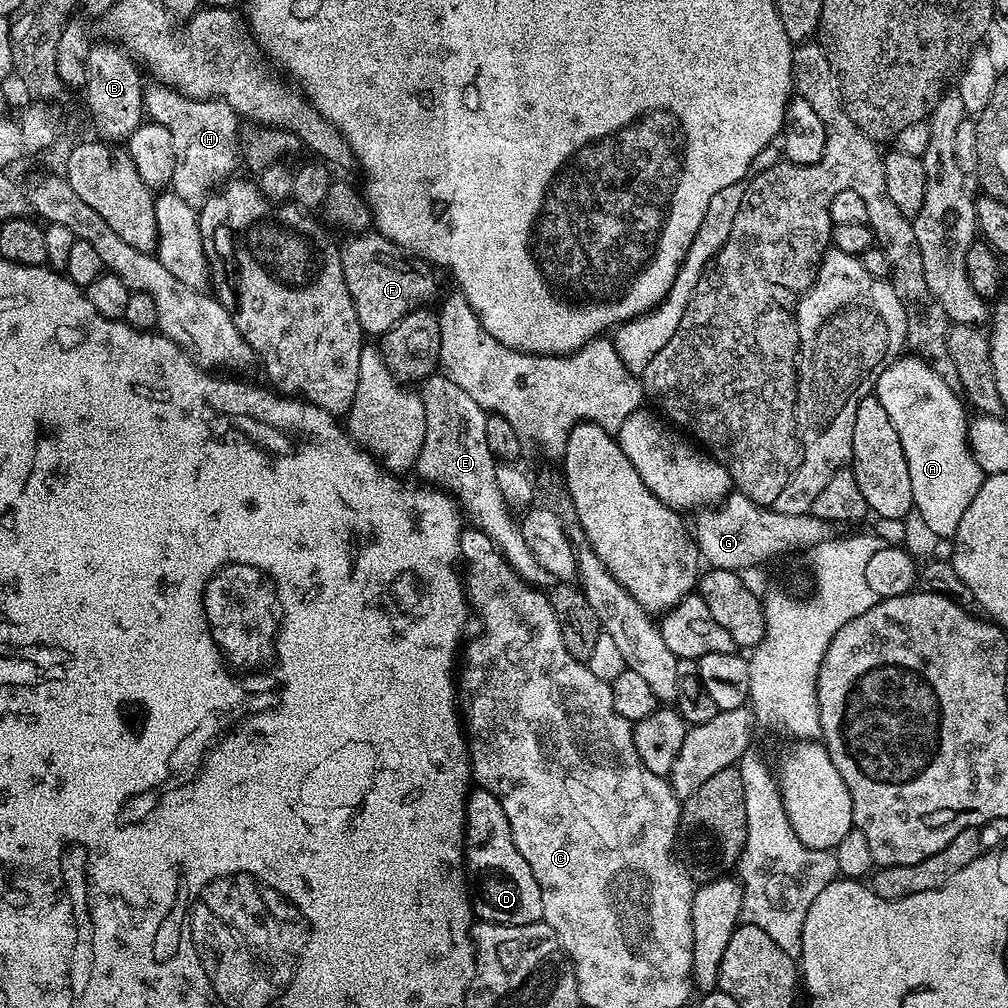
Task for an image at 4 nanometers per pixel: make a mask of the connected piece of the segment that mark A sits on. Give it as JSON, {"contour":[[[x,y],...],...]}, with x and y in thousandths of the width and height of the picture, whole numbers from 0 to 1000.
{"contour":[[[908,351],[894,352],[887,358],[871,375],[867,392],[887,419],[887,427],[891,427],[891,438],[895,438],[895,450],[899,450],[903,466],[907,505],[933,534],[947,532],[958,502],[966,498],[978,471],[960,442],[962,413],[956,410],[957,398]]]}

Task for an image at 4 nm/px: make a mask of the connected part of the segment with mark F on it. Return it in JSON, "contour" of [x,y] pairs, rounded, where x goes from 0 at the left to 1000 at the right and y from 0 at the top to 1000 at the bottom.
{"contour":[[[372,228],[345,236],[345,239],[339,242],[337,259],[343,272],[347,296],[351,296],[355,319],[365,331],[387,328],[401,313],[424,303],[424,298],[433,286],[433,278],[429,275],[430,267],[424,261],[413,260],[413,263],[409,263],[406,251]]]}

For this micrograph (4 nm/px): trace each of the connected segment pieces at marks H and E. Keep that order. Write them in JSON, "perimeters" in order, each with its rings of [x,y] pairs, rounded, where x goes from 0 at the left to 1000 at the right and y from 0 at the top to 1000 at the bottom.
{"perimeters":[[[[151,81],[143,89],[143,109],[150,122],[169,129],[175,158],[169,187],[184,200],[197,203],[211,188],[231,178],[230,170],[239,162],[236,116],[222,99],[193,99],[166,83]]],[[[437,369],[418,380],[417,394],[423,408],[423,436],[413,455],[412,467],[417,470],[416,475],[445,488],[459,507],[472,516],[484,532],[482,534],[491,540],[500,557],[521,579],[533,585],[548,584],[554,576],[546,565],[534,562],[534,554],[527,549],[515,519],[494,486],[491,472],[493,457],[486,450],[482,438],[483,409],[458,383]]]]}

